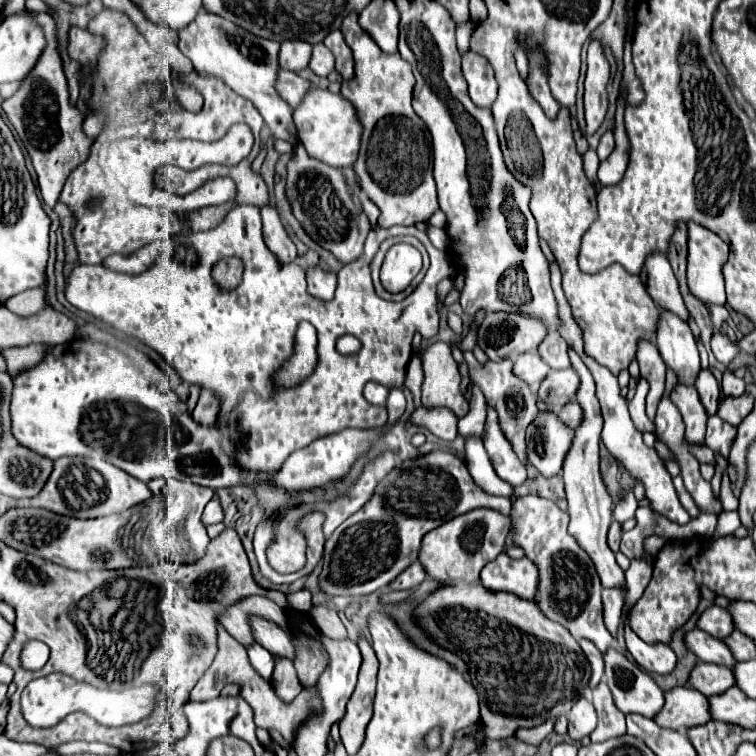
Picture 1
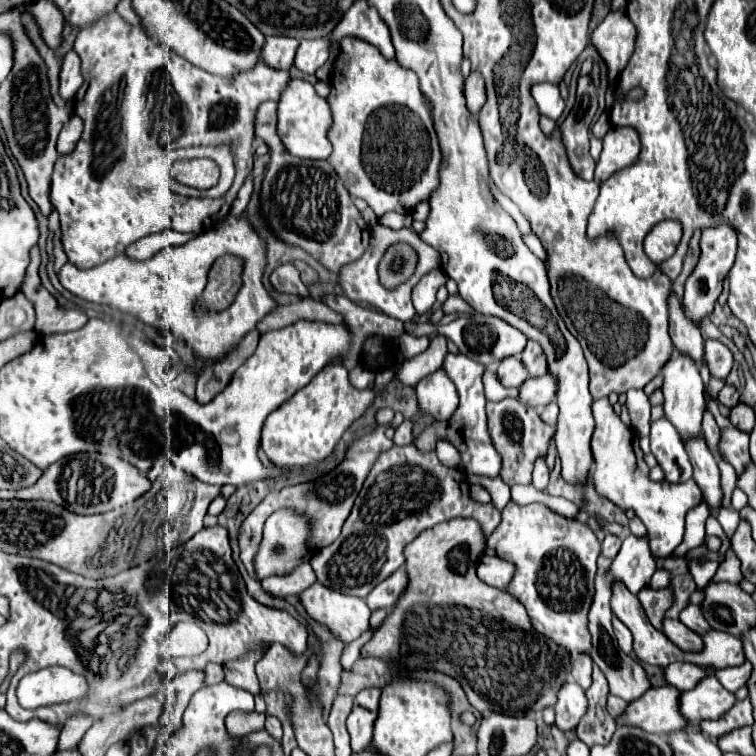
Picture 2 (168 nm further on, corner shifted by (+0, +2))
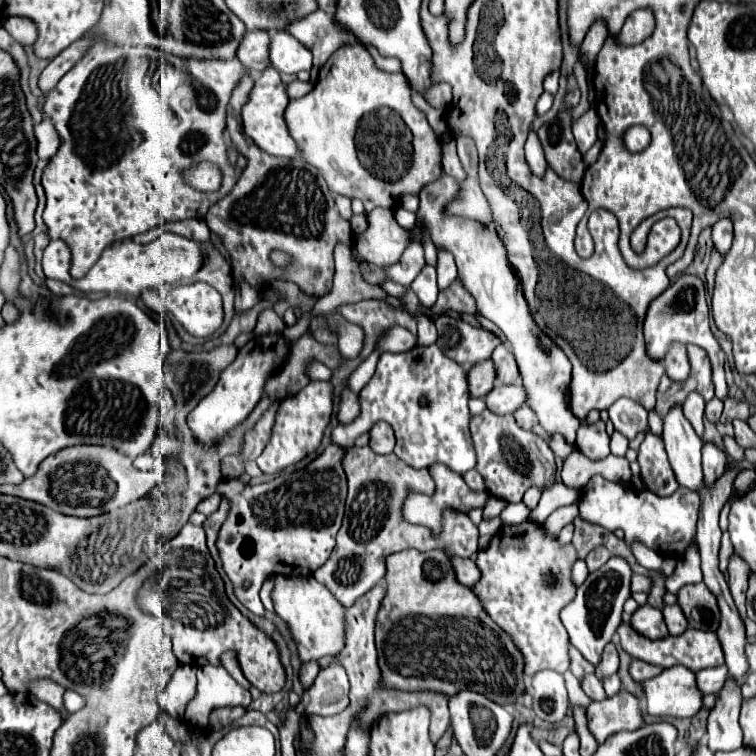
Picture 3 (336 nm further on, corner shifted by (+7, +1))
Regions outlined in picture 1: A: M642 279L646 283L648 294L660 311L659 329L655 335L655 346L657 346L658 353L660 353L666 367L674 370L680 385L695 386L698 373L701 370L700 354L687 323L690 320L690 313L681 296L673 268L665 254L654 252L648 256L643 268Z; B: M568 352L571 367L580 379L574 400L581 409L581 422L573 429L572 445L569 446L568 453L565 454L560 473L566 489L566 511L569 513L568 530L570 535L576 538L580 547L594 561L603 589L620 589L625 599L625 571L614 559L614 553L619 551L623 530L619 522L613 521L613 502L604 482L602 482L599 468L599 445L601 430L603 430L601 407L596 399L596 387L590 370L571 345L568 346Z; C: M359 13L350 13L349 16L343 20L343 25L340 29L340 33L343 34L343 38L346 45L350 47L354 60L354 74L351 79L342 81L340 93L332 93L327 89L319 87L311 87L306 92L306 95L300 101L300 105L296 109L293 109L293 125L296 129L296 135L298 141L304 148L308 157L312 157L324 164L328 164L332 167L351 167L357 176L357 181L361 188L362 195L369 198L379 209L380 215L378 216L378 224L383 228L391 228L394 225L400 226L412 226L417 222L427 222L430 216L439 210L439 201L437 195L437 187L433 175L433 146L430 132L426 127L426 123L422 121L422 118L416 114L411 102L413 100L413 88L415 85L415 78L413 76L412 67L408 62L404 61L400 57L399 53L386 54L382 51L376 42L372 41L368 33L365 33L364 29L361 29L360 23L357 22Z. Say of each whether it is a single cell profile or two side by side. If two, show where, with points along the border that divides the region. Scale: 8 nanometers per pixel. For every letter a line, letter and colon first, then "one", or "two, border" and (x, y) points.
A: two, border (660, 311), (671, 312), (686, 323)
B: two, border (612, 520), (607, 529), (606, 541), (607, 546), (613, 553)
C: two, border (340, 93), (354, 108), (360, 124), (359, 148), (356, 151), (351, 167)

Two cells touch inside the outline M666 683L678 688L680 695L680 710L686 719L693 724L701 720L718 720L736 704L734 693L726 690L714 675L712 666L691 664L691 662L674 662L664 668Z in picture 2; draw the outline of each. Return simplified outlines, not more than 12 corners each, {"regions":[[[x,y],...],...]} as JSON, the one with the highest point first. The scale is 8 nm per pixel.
{"regions":[[[674,662],[666,683],[680,691],[696,688],[712,666]],[[716,676],[681,691],[693,724],[718,720],[736,704]]]}

